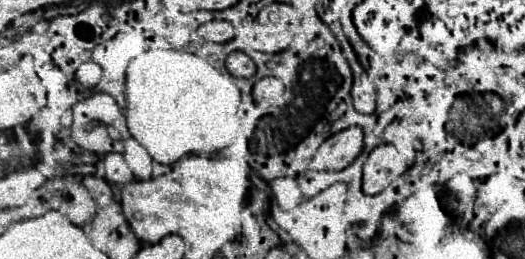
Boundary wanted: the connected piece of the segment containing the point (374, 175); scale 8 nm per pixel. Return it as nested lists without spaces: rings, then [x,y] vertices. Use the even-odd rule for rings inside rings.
[[[381,143],[369,153],[363,165],[363,191],[367,195],[377,195],[391,181],[407,173],[407,169],[415,163],[417,155],[419,155],[419,149],[401,153],[395,149],[395,145]]]

